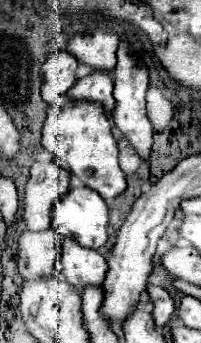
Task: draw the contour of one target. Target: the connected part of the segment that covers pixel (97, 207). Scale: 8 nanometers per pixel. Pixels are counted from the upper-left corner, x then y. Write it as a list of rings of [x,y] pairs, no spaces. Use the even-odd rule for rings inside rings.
[[[86,185],[70,187],[70,191],[54,203],[50,217],[52,217],[52,229],[60,237],[72,237],[72,239],[80,241],[80,245],[88,245],[92,249],[102,249],[108,241],[108,233],[106,233],[108,207],[106,207],[106,201],[94,189],[88,189]]]

